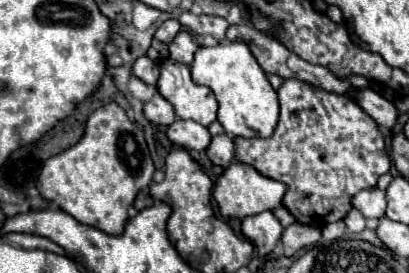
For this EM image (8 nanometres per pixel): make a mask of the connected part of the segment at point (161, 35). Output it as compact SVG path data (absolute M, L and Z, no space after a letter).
M166 19L160 27L158 27L158 31L156 31L156 39L158 41L164 41L164 43L170 43L178 33L180 33L180 23L176 21L176 19Z

